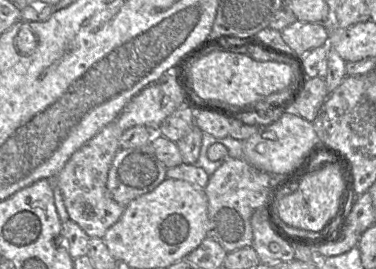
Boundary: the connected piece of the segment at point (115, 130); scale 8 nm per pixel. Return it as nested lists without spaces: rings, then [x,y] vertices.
[[[116,118],[75,151],[52,181],[61,190],[69,218],[89,237],[103,238],[108,228],[119,220],[125,210],[111,197],[106,186],[112,161],[120,150],[119,140],[123,132]]]

